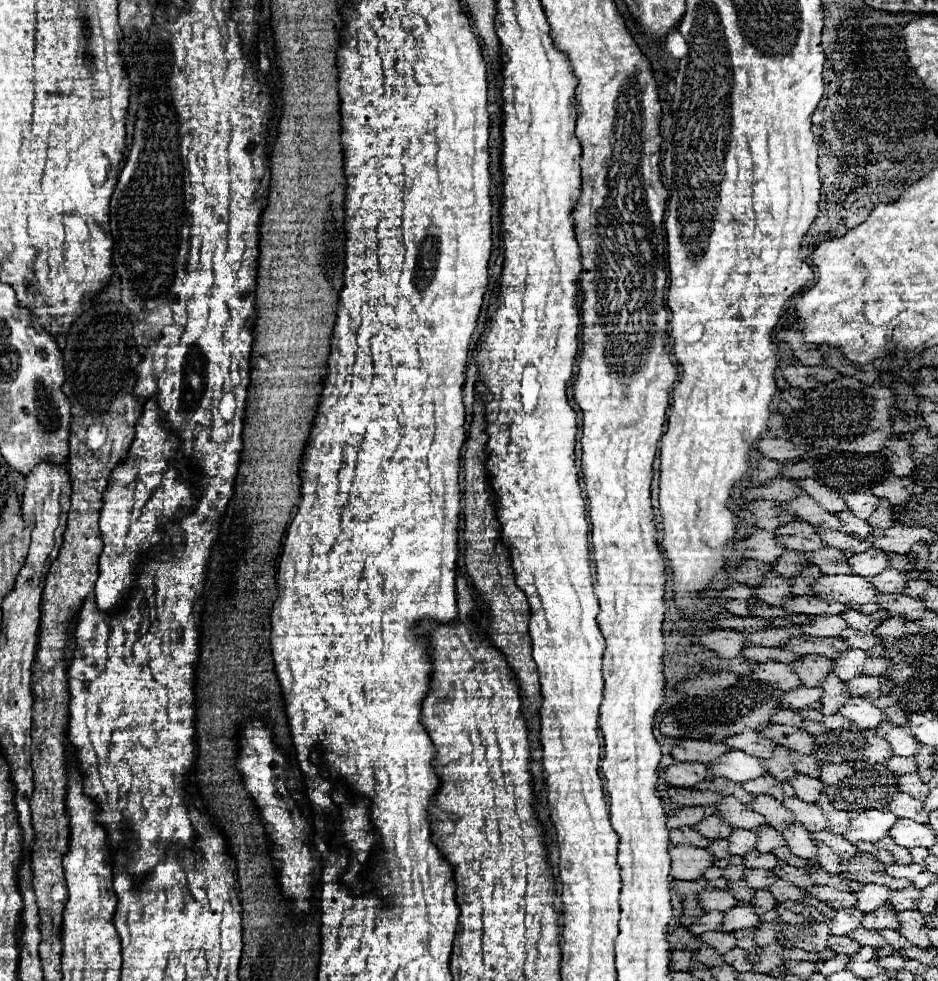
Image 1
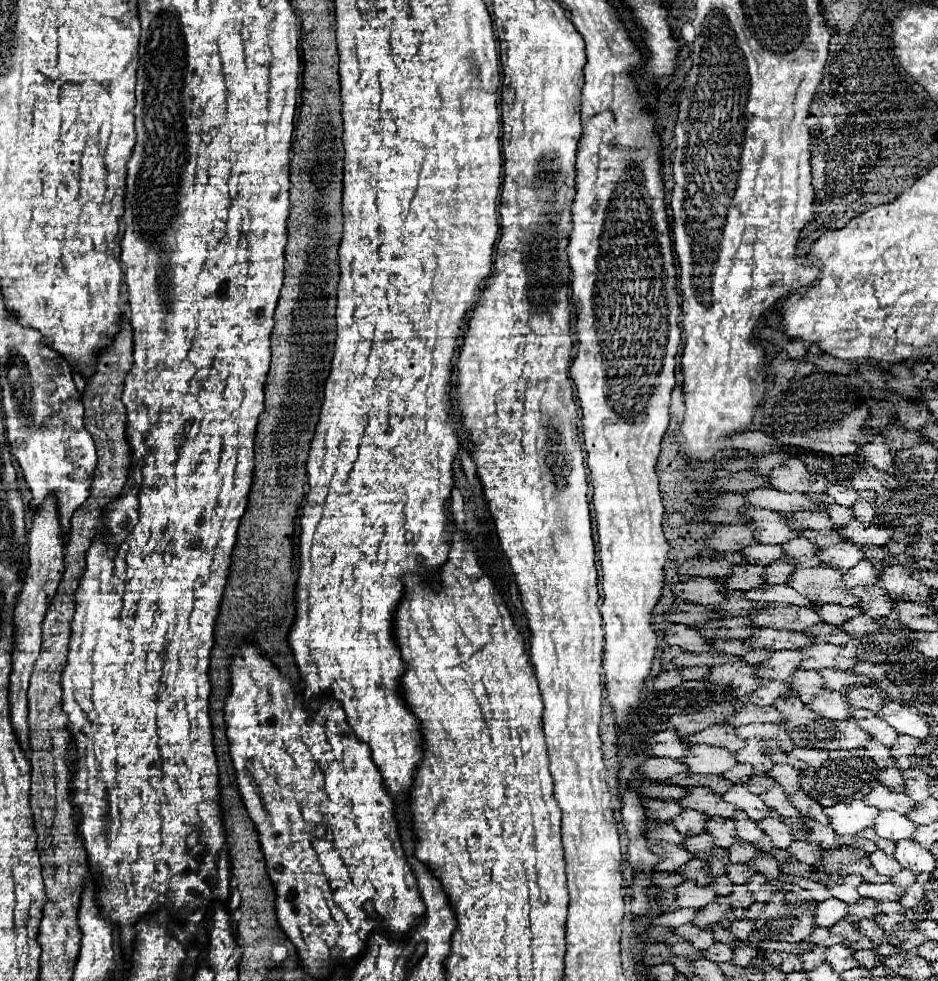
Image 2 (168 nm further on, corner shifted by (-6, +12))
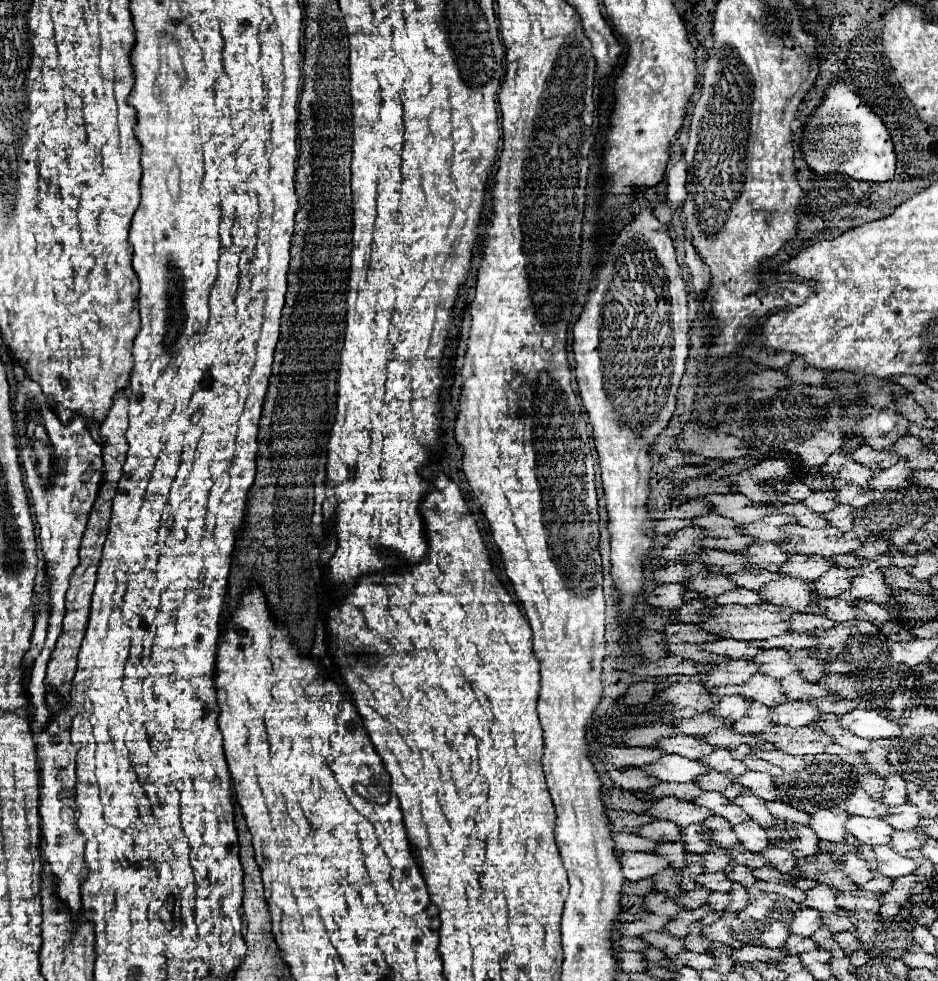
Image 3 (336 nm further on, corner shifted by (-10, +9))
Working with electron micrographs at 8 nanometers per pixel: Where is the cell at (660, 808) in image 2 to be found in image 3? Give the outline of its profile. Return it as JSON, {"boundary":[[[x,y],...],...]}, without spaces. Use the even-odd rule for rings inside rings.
{"boundary":[[[608,811],[608,817],[614,825],[614,831],[636,831],[640,829],[644,823],[652,823],[654,817],[650,819],[650,815],[646,813],[630,813],[630,811]]]}

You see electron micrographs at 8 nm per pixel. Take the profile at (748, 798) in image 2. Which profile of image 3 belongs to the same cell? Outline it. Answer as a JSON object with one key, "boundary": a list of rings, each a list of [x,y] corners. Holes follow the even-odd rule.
{"boundary":[[[708,791],[708,793],[704,793],[702,797],[698,797],[698,799],[694,799],[698,805],[704,805],[704,807],[708,807],[708,809],[712,809],[716,815],[720,815],[720,817],[728,817],[728,821],[730,823],[746,823],[750,817],[748,817],[748,813],[742,809],[742,807],[738,807],[734,801],[730,801],[724,793],[720,793],[720,791]]]}

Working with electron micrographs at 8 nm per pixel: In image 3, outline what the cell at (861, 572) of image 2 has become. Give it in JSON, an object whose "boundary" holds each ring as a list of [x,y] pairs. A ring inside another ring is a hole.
{"boundary":[[[834,567],[826,575],[822,575],[820,579],[814,581],[818,595],[824,595],[824,597],[838,597],[844,591],[848,591],[850,585],[852,585],[852,581],[850,581],[848,569],[844,569],[844,567]]]}

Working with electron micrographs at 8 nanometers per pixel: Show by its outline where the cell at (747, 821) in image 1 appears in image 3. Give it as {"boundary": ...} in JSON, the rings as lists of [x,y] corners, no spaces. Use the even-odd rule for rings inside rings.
{"boundary":[[[662,797],[662,799],[654,801],[654,805],[646,813],[656,819],[670,819],[682,827],[686,827],[690,823],[702,823],[704,819],[714,815],[706,807],[700,807],[694,801],[684,801],[678,797]]]}

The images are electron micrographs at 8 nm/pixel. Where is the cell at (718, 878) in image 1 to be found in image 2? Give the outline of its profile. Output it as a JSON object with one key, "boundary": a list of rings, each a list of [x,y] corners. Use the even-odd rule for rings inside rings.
{"boundary":[[[692,858],[688,864],[684,864],[684,868],[680,868],[680,872],[676,874],[682,874],[686,876],[688,880],[692,880],[694,884],[698,886],[708,886],[712,882],[712,876],[708,874],[708,862],[700,860],[700,858]]]}

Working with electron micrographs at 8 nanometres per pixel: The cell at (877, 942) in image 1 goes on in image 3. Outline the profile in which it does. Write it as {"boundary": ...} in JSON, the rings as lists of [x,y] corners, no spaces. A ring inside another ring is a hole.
{"boundary":[[[822,927],[822,929],[818,929],[814,935],[812,935],[812,939],[822,947],[822,949],[826,949],[826,951],[830,951],[832,953],[832,957],[844,957],[846,953],[842,951],[842,947],[834,941],[834,933],[828,929],[828,927]]]}

